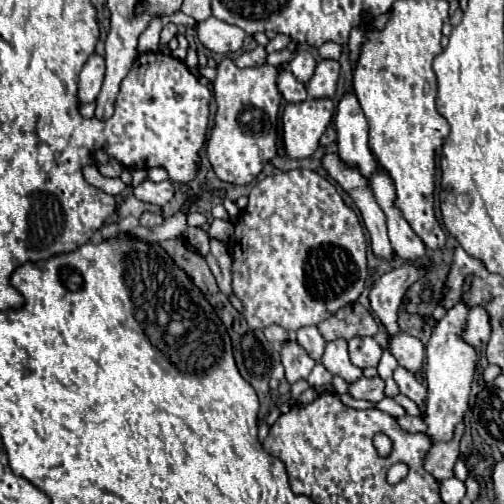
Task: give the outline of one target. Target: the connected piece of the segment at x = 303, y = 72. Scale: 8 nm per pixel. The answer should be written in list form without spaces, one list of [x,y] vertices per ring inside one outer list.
[[[297,51],[297,55],[291,59],[289,63],[289,69],[293,71],[293,75],[301,81],[301,83],[307,83],[311,77],[313,77],[313,71],[315,71],[315,59],[309,51]]]

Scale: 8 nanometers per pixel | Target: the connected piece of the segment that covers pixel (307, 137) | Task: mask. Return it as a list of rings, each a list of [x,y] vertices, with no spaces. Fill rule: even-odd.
[[[329,97],[305,99],[301,103],[289,103],[283,109],[283,139],[285,151],[293,159],[313,155],[319,147],[319,139],[331,125],[335,103]]]

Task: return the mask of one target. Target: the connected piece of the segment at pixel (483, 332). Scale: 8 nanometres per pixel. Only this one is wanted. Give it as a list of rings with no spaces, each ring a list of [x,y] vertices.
[[[473,307],[469,311],[467,329],[465,329],[463,337],[475,349],[479,349],[481,345],[485,345],[489,341],[489,337],[491,337],[491,323],[489,321],[491,321],[491,317],[489,317],[489,311],[485,307]]]

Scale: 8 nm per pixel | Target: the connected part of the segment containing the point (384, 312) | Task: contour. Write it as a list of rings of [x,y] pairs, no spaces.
[[[405,263],[385,275],[381,275],[371,291],[369,291],[369,301],[371,301],[371,313],[383,323],[387,329],[389,341],[399,333],[399,323],[397,323],[397,313],[401,299],[405,291],[423,275],[425,271],[419,265]]]

